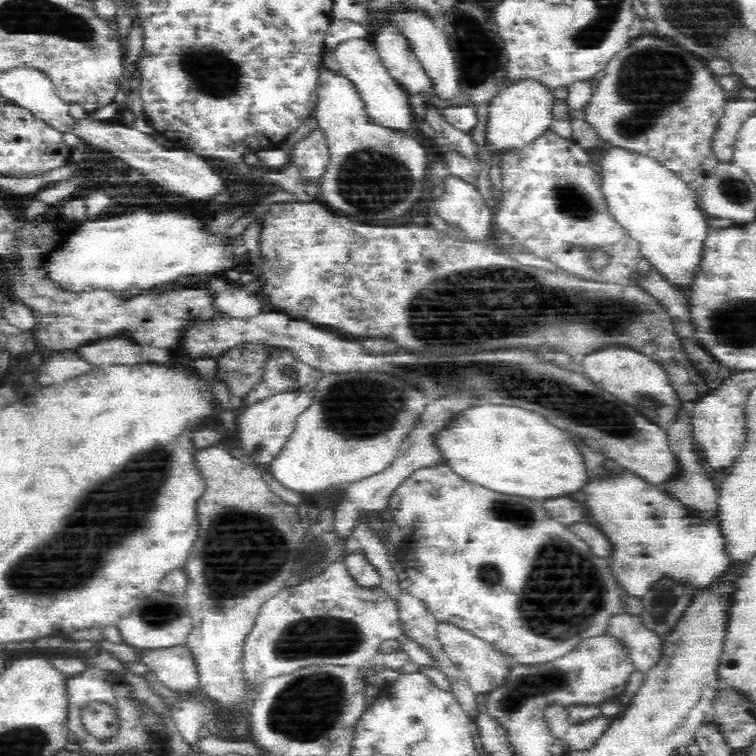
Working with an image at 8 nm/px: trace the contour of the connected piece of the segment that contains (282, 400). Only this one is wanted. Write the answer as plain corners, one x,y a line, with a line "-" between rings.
298,388
270,396
266,400
248,405
242,416
237,418
240,448
259,465
269,466
279,456
289,436
295,432
298,418
314,403
314,388

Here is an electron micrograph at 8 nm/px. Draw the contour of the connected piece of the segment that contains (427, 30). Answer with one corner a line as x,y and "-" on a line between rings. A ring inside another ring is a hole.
399,8
393,20
402,27
402,33
408,37
412,50
416,54
418,62
422,65
424,76
429,80
429,93
436,100
452,100
456,98
456,94
460,94
458,85
458,77
453,59
452,49
449,47
446,35
442,31
439,23
426,19
422,13
412,13
408,9

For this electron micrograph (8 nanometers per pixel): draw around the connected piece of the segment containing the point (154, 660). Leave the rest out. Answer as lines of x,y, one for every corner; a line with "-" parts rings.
184,645
161,650
140,649
142,661
154,671
160,684
173,691
196,692
197,674

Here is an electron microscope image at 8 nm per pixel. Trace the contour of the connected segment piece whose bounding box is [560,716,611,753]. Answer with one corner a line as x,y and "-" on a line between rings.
600,716
592,722
570,725
568,732
560,740
563,748
568,752
588,752
596,746
596,742
606,734
611,721

